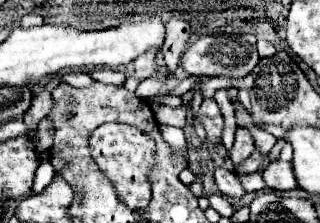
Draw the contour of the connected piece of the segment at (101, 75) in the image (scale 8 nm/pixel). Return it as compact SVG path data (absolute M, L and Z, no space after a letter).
M92 69L92 73L88 73L94 81L102 81L102 83L110 83L110 85L124 85L126 75L118 69Z

